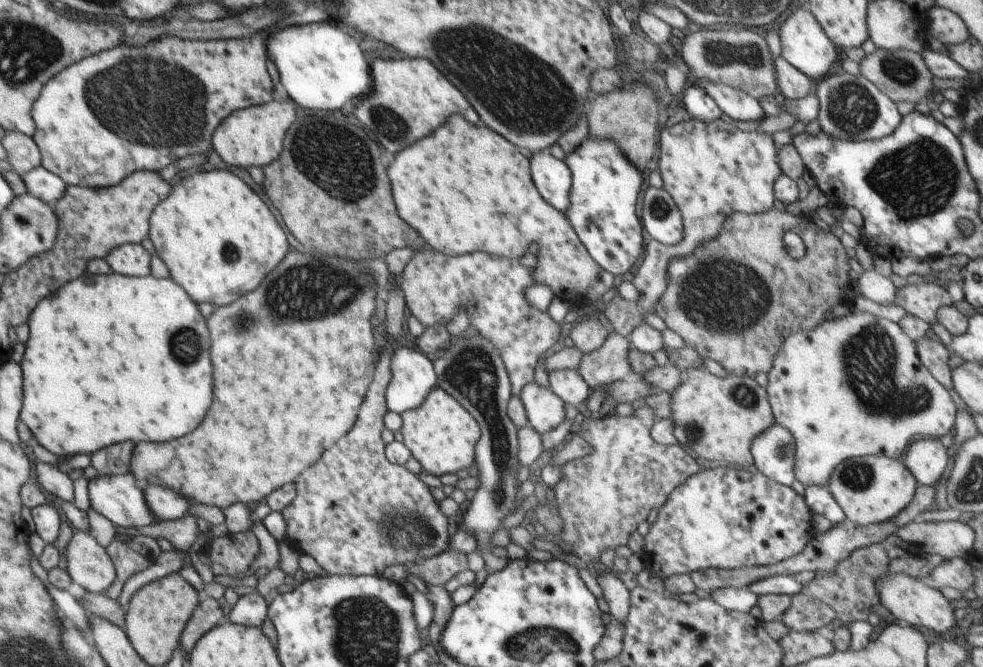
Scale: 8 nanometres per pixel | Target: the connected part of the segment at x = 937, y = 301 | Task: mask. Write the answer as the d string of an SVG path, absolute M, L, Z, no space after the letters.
M934 283L908 284L897 289L895 303L908 314L922 318L924 322L936 323L936 312L940 307L953 304L948 291Z

